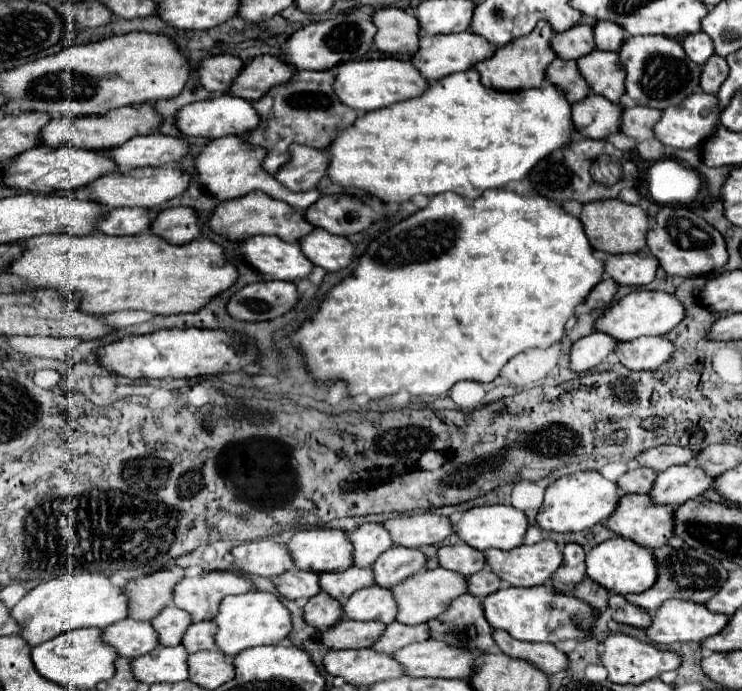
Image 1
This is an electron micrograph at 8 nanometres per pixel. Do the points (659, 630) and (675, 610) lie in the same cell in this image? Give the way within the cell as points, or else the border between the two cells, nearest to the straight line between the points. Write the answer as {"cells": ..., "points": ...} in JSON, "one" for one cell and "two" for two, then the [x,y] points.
{"cells":"one","points":[[661,617]]}

